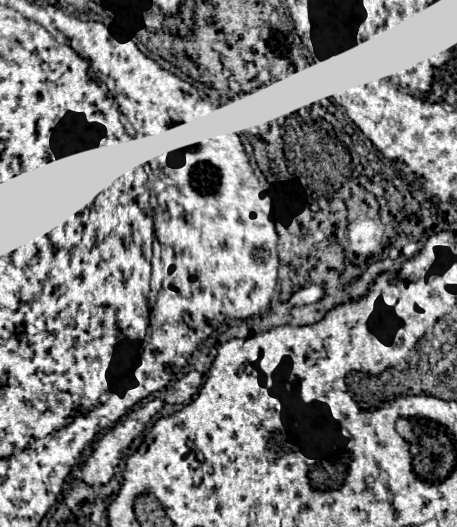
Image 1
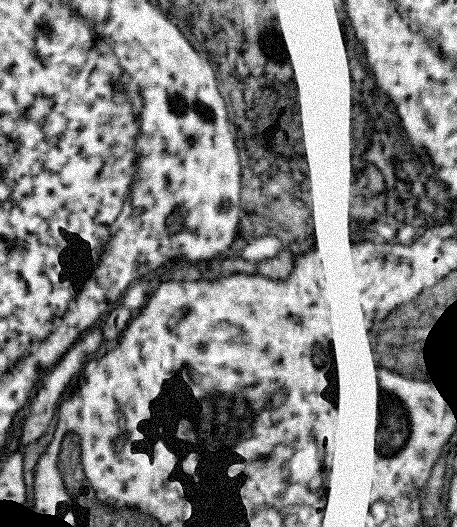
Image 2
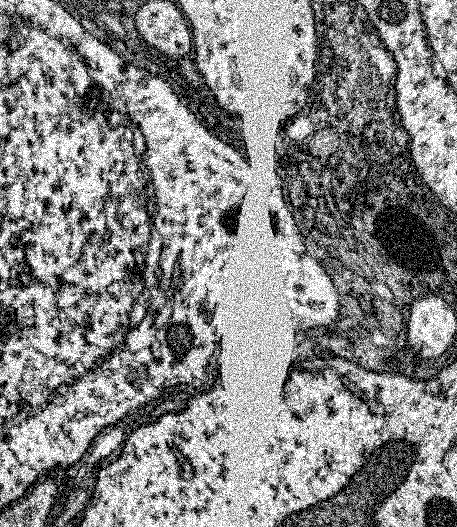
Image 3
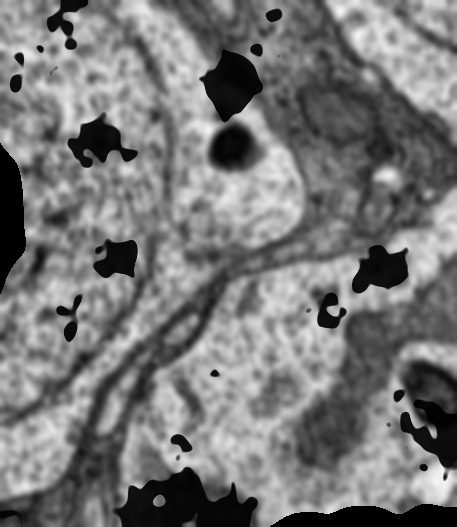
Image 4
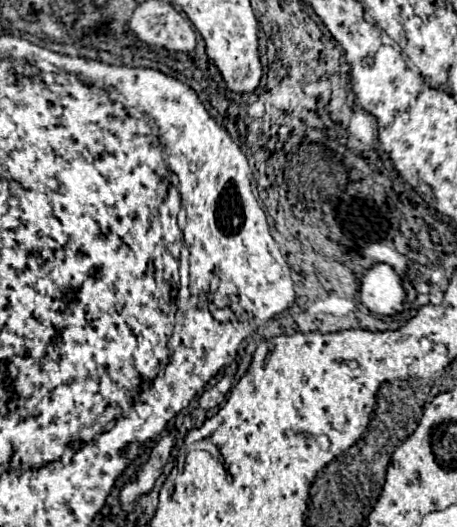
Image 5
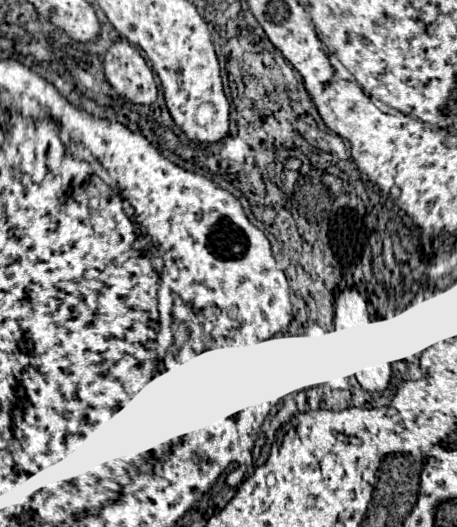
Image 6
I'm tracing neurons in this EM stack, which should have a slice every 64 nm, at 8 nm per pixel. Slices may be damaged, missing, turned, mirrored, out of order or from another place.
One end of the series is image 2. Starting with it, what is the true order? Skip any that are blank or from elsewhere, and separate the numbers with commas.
2, 1, 4, 5, 6, 3

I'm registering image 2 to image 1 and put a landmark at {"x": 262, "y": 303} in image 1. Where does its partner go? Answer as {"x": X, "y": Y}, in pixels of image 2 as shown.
{"x": 224, "y": 249}

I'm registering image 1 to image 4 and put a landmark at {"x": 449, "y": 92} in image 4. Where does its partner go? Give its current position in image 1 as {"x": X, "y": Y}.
{"x": 413, "y": 137}

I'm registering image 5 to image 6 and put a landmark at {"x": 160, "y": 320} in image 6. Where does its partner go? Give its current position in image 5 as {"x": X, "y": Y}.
{"x": 176, "y": 293}

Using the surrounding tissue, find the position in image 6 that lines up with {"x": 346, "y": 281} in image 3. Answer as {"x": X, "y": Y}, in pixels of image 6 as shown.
{"x": 297, "y": 286}

